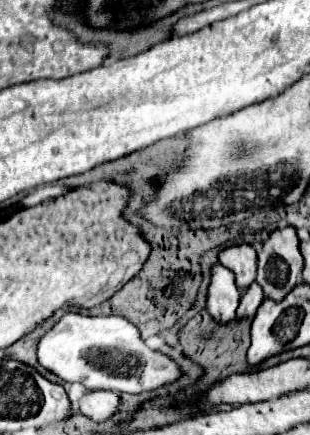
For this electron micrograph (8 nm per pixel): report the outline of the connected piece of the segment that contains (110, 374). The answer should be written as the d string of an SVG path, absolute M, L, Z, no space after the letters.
M65 313L37 343L37 361L63 381L79 381L87 389L111 389L115 393L153 391L179 379L179 367L167 355L149 349L137 327L117 315L85 317Z

